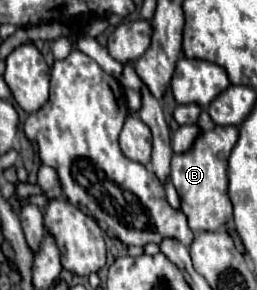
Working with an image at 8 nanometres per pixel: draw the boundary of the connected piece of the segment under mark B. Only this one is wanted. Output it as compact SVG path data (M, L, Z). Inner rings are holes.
M216 125L212 131L202 131L192 147L184 153L172 155L172 169L170 177L180 197L180 207L188 217L188 225L194 233L202 231L220 231L232 221L232 203L228 199L228 179L226 179L226 167L230 151L234 149L234 143L238 141L238 127Z

